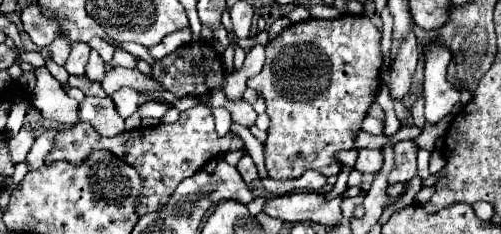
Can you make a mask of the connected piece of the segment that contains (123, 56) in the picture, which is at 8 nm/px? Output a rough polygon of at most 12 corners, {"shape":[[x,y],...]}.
{"shape":[[117,49],[113,59],[105,63],[108,70],[119,67],[135,67],[131,53]]}

